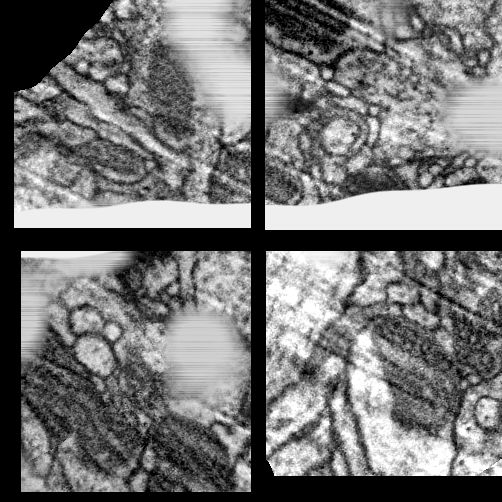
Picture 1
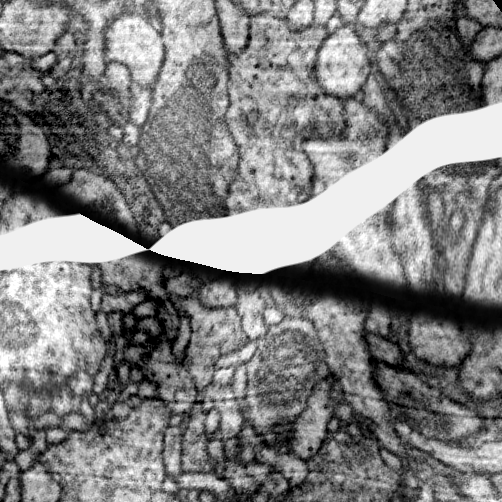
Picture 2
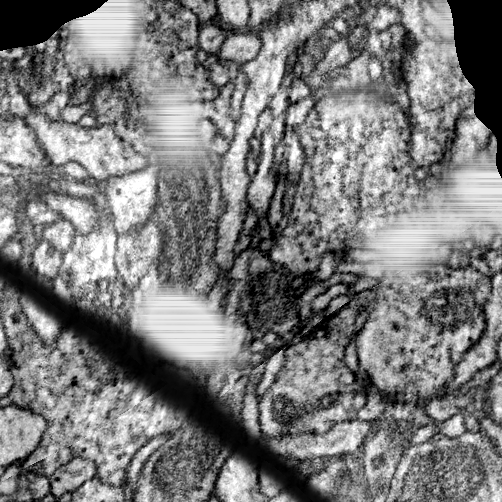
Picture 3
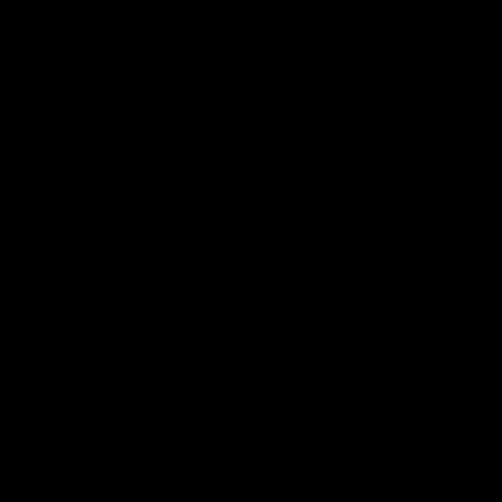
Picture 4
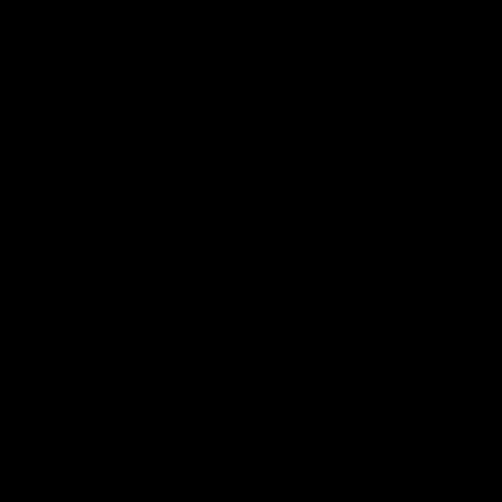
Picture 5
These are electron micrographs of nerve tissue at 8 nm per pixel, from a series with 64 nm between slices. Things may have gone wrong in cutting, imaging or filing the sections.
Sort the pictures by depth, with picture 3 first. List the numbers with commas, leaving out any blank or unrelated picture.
3, 2, 1

